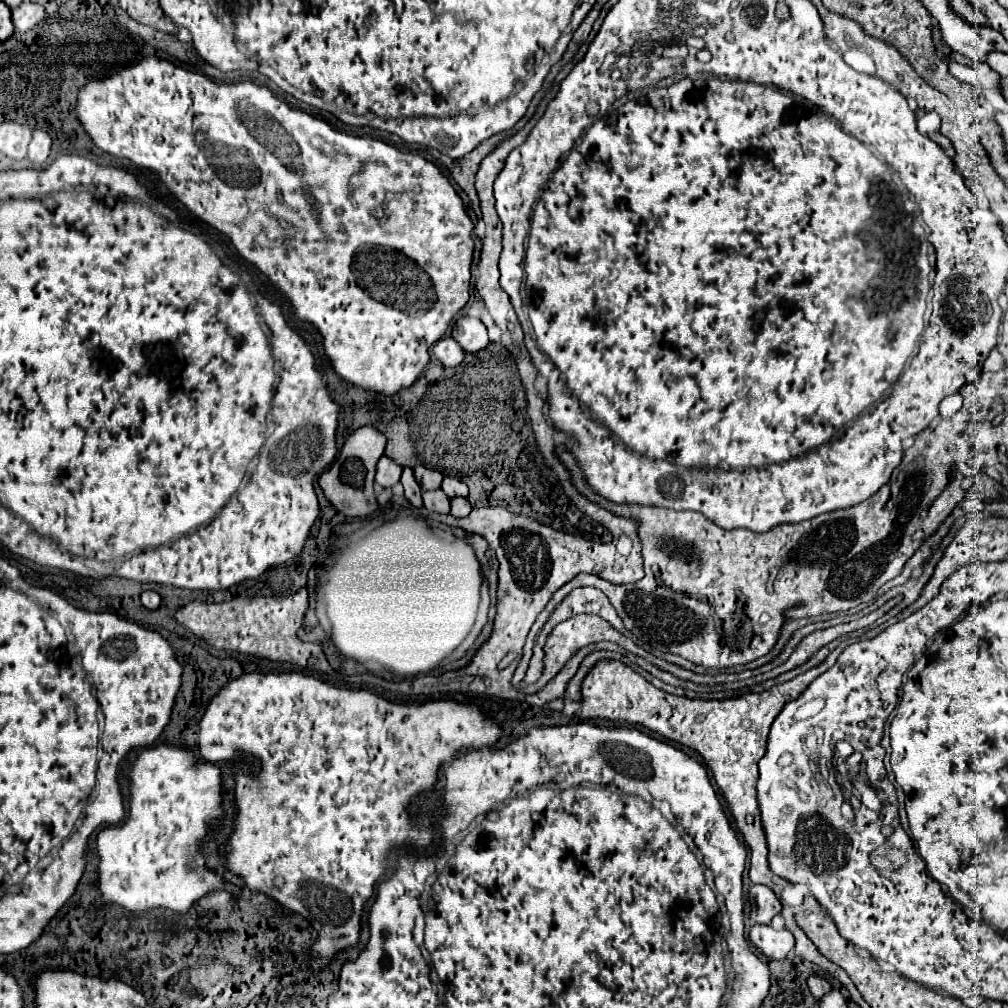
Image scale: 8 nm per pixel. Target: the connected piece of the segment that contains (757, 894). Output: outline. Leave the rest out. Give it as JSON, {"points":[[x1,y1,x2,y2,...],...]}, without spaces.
{"points":[[751,886,749,902,753,902,749,920,755,924,769,924,775,914,781,914,783,908,779,898,767,886]]}

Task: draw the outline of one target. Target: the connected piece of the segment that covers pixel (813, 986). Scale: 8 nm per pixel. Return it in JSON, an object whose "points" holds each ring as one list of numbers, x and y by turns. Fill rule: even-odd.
{"points":[[811,976,807,980,807,986,809,986,815,1000,821,1000,827,992,831,992,831,984,825,978,819,978,819,976]]}

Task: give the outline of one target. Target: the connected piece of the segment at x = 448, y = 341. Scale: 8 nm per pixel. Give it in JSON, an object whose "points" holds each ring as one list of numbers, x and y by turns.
{"points":[[441,338,439,342,433,344,433,356,437,360,441,360,443,366,447,368,455,368,463,362,465,352,459,348,459,344,453,338]]}

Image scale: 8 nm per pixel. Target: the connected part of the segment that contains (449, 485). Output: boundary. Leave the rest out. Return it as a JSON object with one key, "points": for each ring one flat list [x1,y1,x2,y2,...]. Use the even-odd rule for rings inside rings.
{"points":[[445,478,443,484,441,484,441,490,443,490,449,498,455,498,455,496,467,496,467,494,469,494,467,484,463,484,463,482,457,480,457,478]]}

